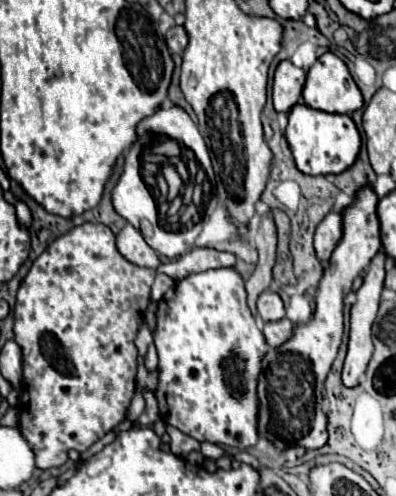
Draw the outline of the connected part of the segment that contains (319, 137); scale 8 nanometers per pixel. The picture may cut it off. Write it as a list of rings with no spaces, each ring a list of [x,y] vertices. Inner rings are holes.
[[[295,104],[291,108],[285,136],[291,146],[297,168],[303,174],[313,174],[313,176],[345,172],[357,160],[357,154],[361,148],[359,130],[347,114],[325,114],[305,104]]]

